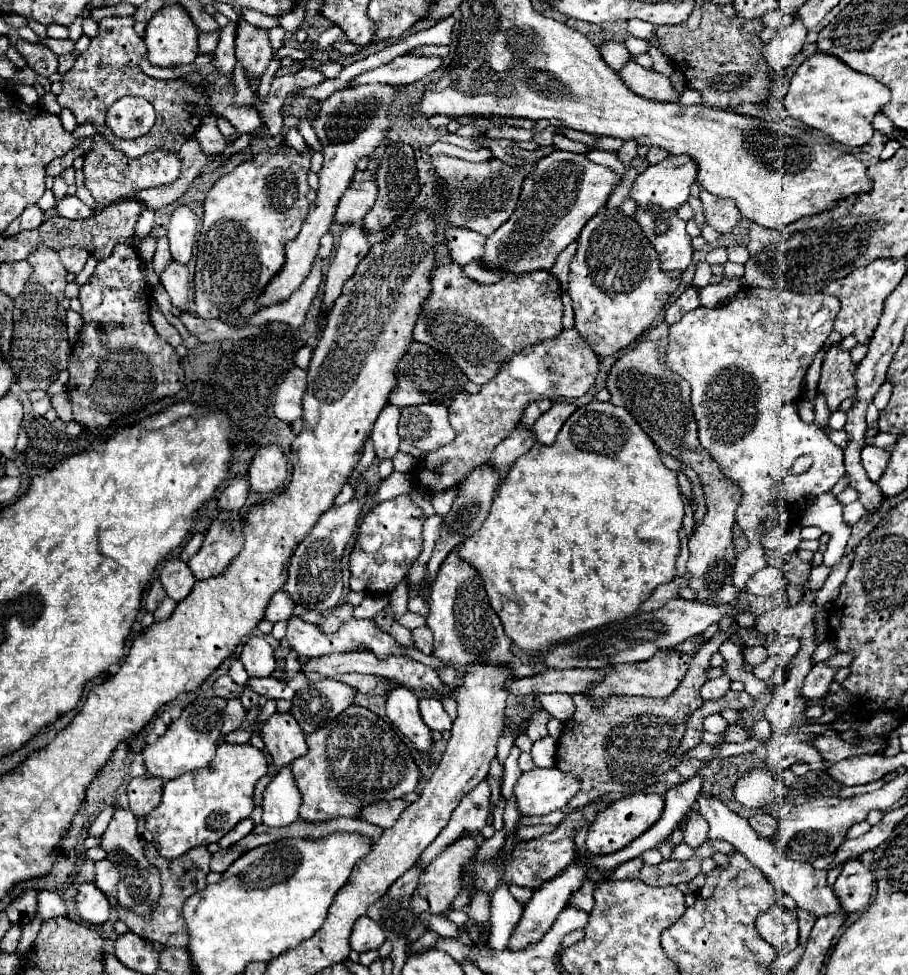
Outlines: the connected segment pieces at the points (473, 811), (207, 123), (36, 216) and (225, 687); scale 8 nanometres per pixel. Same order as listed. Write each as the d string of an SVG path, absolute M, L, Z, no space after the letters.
M484 780L460 800L448 826L424 850L424 854L418 858L416 864L426 868L432 862L432 858L438 856L456 838L460 838L464 834L480 834L480 830L488 824L488 814L490 814L490 786Z
M212 108L202 118L202 124L196 130L196 138L202 144L202 150L206 150L206 154L216 154L216 152L222 152L226 148L226 140L216 126L216 114Z
M30 204L24 208L24 212L12 222L12 226L8 226L6 232L10 234L18 234L22 230L34 230L36 226L40 226L44 222L44 212L40 210L38 204Z
M220 676L220 678L216 678L216 682L214 682L214 696L222 696L222 698L226 698L228 694L240 696L240 692L242 692L242 686L236 686L236 684L230 680L230 676Z

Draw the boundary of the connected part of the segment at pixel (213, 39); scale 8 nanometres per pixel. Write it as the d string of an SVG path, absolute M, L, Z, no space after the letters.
M214 32L214 34L200 34L200 38L198 38L198 54L200 56L202 54L212 54L216 44L218 44L218 32Z

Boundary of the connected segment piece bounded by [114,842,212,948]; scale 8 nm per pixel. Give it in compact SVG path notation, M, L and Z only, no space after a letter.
M144 842L144 856L148 858L148 862L154 868L160 870L160 876L162 876L162 894L156 902L156 908L144 920L140 914L136 914L134 910L124 908L120 904L114 906L114 912L130 928L130 932L134 932L136 936L146 938L150 942L158 942L162 946L182 946L184 948L188 944L188 930L186 930L184 918L182 918L182 904L184 904L184 898L192 896L196 890L202 890L206 886L206 874L210 870L212 854L208 852L208 848L198 846L180 858L168 860L168 858L158 854L158 848L154 846L154 842Z

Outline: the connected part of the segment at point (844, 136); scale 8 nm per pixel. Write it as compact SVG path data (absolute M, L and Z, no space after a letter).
M814 52L794 72L790 90L786 94L786 110L792 118L822 130L832 140L844 146L864 146L874 136L872 118L890 100L890 90L874 78L848 68L832 54Z

